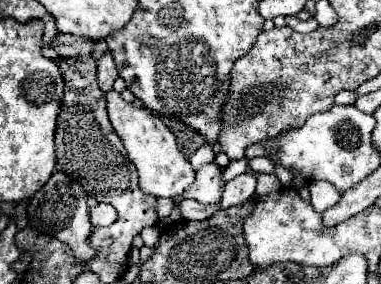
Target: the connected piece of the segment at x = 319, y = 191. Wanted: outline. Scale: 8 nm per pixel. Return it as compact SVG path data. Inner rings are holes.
M311 180L307 188L311 192L311 204L317 212L325 212L333 204L337 204L341 198L341 194L335 190L335 186L331 186L329 182L323 182L323 180Z

